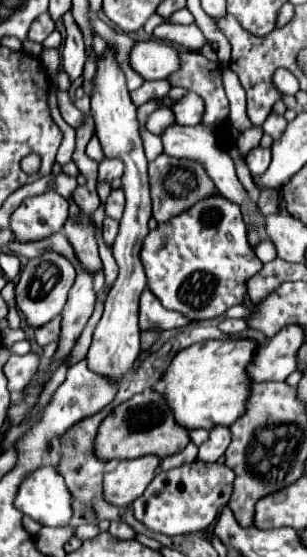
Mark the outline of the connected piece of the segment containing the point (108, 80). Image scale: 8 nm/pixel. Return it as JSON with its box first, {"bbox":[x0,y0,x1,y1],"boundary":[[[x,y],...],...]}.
{"bbox":[87,45,151,381],"boundary":[[[107,45],[103,57],[97,59],[97,73],[93,81],[93,93],[91,93],[91,115],[95,121],[95,135],[101,141],[103,153],[107,157],[119,157],[125,163],[125,173],[121,179],[123,179],[127,205],[121,217],[117,239],[113,243],[113,255],[119,265],[119,277],[113,289],[109,291],[103,317],[95,327],[93,343],[87,353],[87,363],[91,371],[111,377],[115,381],[121,381],[123,377],[127,377],[135,359],[141,353],[141,347],[139,347],[141,329],[137,325],[137,317],[139,317],[139,297],[147,283],[147,277],[139,259],[139,251],[141,251],[143,237],[149,233],[147,221],[151,217],[151,197],[149,197],[149,181],[147,181],[147,159],[143,153],[141,137],[139,137],[139,123],[135,117],[135,109],[137,107],[133,105],[127,85],[125,85],[125,75],[115,59],[115,49]]]}

